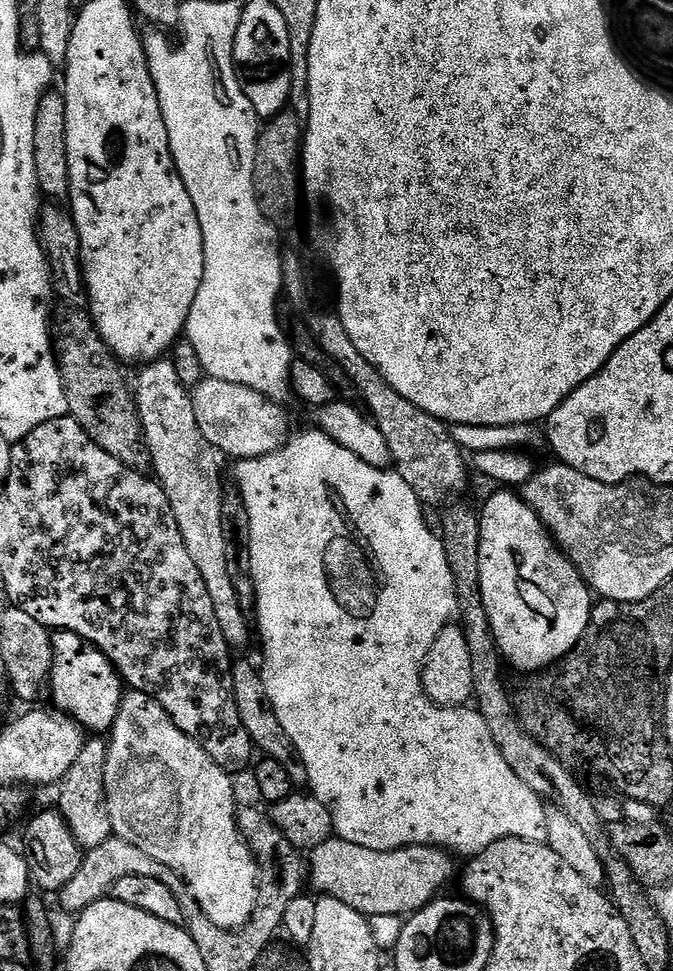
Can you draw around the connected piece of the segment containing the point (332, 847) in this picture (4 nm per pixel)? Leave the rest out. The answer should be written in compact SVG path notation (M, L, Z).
M348 838L328 839L310 852L310 857L312 857L312 860L310 858L310 880L312 884L316 883L318 887L322 888L320 890L323 893L335 893L338 890L335 888L353 888L360 896L381 900L384 903L383 911L385 913L409 912L409 914L415 914L437 899L443 893L440 891L452 880L452 860L447 856L449 853L443 847L434 844L409 844L406 848L383 848L380 846L367 848L364 844L355 844L352 840L344 839Z

